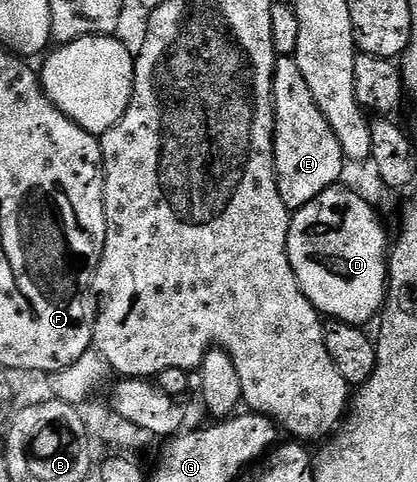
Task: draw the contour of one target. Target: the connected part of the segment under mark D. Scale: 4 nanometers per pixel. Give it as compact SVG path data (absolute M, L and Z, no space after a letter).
M336 184L321 192L309 204L294 211L287 255L293 264L293 272L303 289L303 295L314 304L320 315L328 319L348 322L350 326L362 327L371 317L384 309L389 285L389 242L387 230L379 214L355 190L342 190Z

